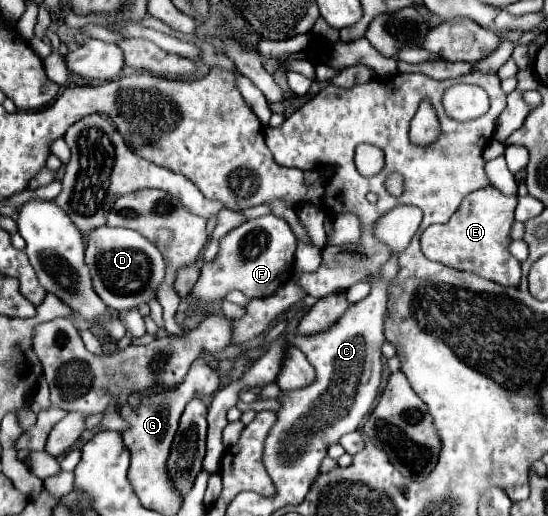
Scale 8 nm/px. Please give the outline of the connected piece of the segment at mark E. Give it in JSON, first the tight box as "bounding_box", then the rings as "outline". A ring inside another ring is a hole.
{"bounding_box":[420,186,520,286],"outline":[[[486,186],[468,194],[466,200],[462,200],[458,212],[446,224],[434,224],[422,232],[420,244],[424,256],[444,266],[474,272],[476,276],[494,280],[502,286],[518,284],[520,262],[506,248],[510,242],[516,202],[518,196],[502,194],[496,186]]]}

